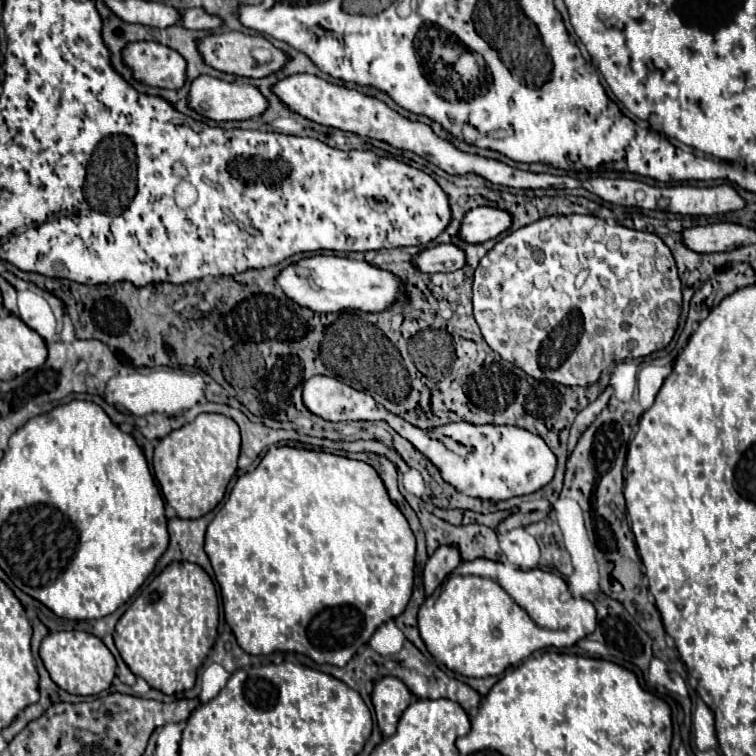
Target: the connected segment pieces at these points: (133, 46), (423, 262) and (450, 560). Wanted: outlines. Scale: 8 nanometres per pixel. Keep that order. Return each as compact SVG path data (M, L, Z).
M148 41L126 43L122 61L132 71L132 77L162 89L178 89L184 85L184 59L170 47Z
M436 245L430 249L418 251L410 261L422 273L440 273L440 271L458 271L464 267L464 253L454 245Z
M438 547L436 553L428 559L424 567L424 591L432 595L434 589L460 565L460 551L458 547Z

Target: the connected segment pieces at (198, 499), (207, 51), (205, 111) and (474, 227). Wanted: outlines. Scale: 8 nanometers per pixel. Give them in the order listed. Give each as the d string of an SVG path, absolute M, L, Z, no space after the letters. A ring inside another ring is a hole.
M202 413L192 423L168 433L154 449L154 477L166 503L180 519L198 519L212 511L224 497L236 473L240 455L240 431L232 419L218 413Z
M218 31L218 33L206 35L204 39L198 41L198 51L206 65L210 65L218 71L242 75L242 77L266 77L266 75L278 71L288 61L288 55L284 51L276 49L264 37L244 35L240 31Z
M200 75L190 83L188 91L188 107L194 109L196 113L214 119L214 121L244 121L258 117L266 109L266 99L262 93L252 87L252 85L236 85L236 83L226 83L210 75Z
M476 207L464 215L458 229L458 237L464 243L478 245L498 237L502 231L510 227L510 223L512 223L512 217L506 211L492 209L492 207Z

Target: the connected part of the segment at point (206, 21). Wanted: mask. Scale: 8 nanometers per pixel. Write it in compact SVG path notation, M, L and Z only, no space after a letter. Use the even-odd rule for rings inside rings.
M180 9L180 25L186 29L218 29L220 19L200 9Z

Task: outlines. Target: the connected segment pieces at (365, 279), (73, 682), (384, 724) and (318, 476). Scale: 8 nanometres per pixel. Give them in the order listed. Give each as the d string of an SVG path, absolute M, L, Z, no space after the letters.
M316 255L300 259L298 263L284 267L278 273L276 283L294 303L320 313L336 313L344 309L376 313L384 311L384 307L390 307L402 295L402 283L400 279L396 279L396 275L376 269L366 261L352 261L334 255Z
M84 631L50 633L40 645L40 659L50 679L64 691L74 695L98 695L112 685L116 675L116 659L108 647L94 635Z
M384 677L374 685L372 691L372 705L376 711L376 721L384 737L390 737L396 733L396 725L400 721L400 715L410 705L412 693L408 687L396 679L396 677Z
M272 447L258 467L250 473L244 473L232 487L228 501L216 513L212 523L206 529L204 551L212 563L214 577L220 585L222 595L222 609L224 619L230 625L238 645L252 655L268 655L274 651L294 651L310 657L316 663L330 663L336 667L344 667L354 653L368 643L376 627L380 623L398 617L412 595L414 583L414 553L416 553L416 539L414 533L402 515L402 511L390 501L386 487L378 473L362 461L354 461L348 457L338 457L324 451L310 451L310 449L296 447Z

